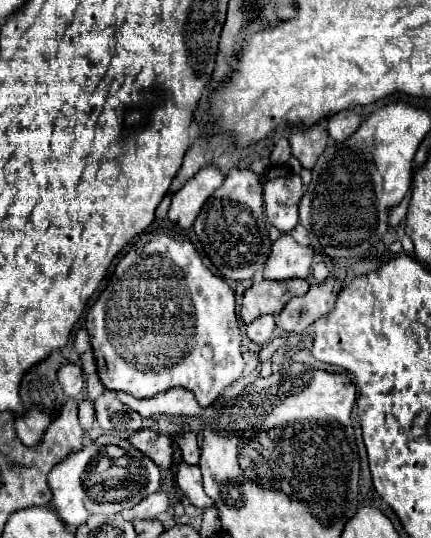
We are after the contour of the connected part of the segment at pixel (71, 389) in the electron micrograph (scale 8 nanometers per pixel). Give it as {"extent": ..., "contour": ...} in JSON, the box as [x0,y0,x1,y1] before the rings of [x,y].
{"extent":[58,363,84,397],"contour":[[[66,363],[58,371],[58,381],[60,381],[60,385],[68,397],[78,397],[82,393],[82,387],[84,387],[82,367],[74,365],[74,363]]]}

